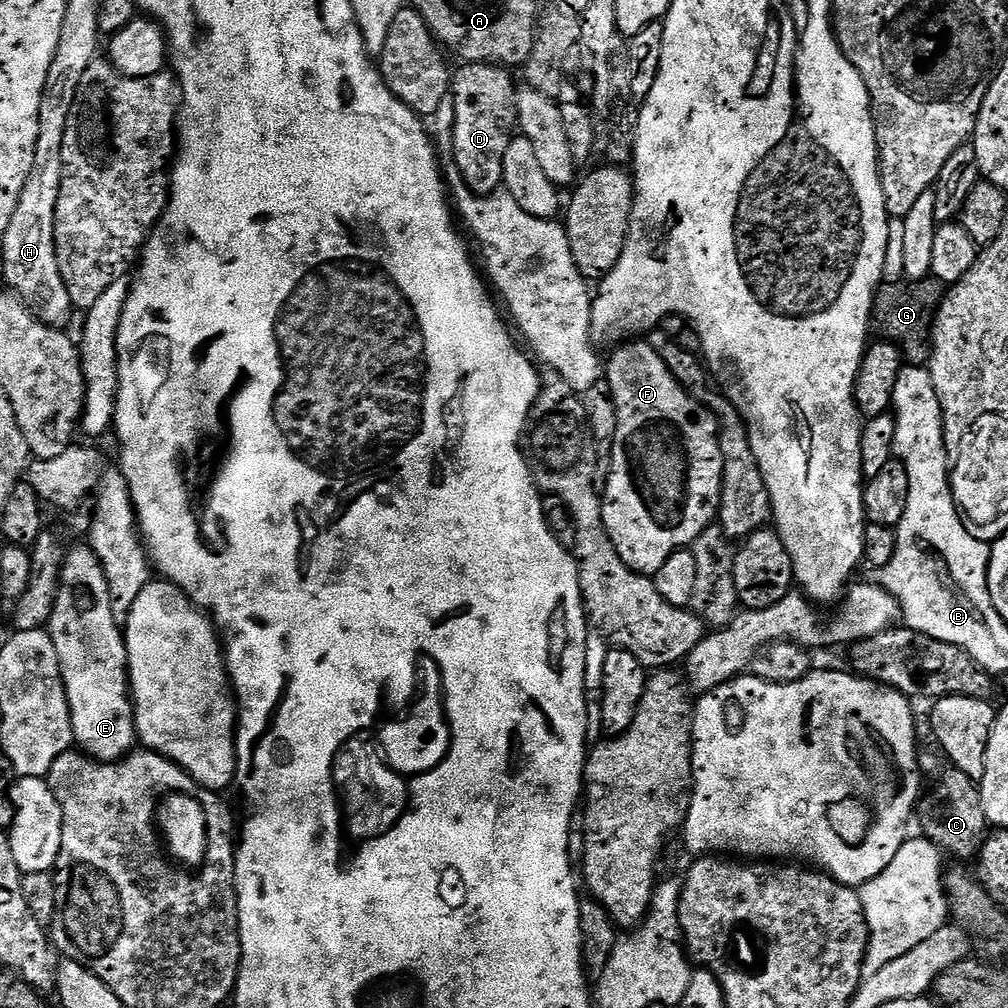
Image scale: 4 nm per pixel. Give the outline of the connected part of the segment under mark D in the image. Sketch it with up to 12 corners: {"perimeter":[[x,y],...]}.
{"perimeter":[[507,67],[456,68],[452,152],[465,185],[491,194],[518,128]]}

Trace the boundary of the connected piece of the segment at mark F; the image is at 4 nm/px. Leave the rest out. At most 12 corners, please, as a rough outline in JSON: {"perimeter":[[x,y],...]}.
{"perimeter":[[647,342],[606,360],[602,518],[655,577],[720,515],[711,412]]}

